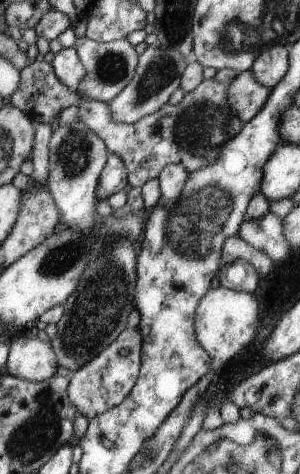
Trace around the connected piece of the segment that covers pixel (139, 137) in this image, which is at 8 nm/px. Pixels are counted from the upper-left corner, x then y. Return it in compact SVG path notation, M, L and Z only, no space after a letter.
M214 78L203 79L192 91L185 93L180 102L164 104L134 123L113 120L107 102L89 100L78 104L78 121L82 122L104 143L106 149L122 160L130 187L140 186L146 180L157 178L166 164L180 164L188 173L210 165L222 144L242 127L226 101L227 85Z

